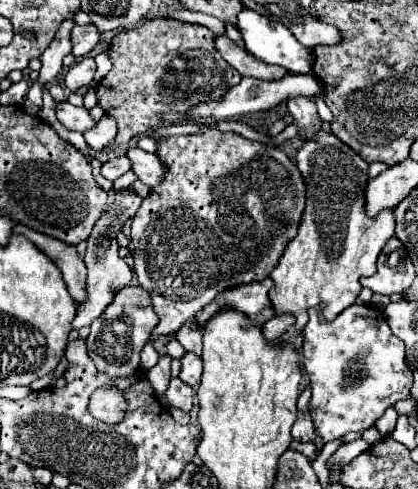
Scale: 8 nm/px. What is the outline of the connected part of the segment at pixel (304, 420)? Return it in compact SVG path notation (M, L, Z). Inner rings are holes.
M306 388L298 398L298 418L292 426L292 438L298 442L314 442L316 450L322 450L324 442L318 442L318 434L314 434L314 424L312 424L310 410L308 410L308 400L310 400L310 390Z

